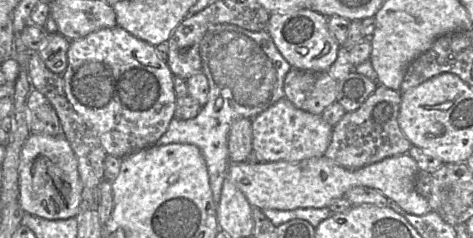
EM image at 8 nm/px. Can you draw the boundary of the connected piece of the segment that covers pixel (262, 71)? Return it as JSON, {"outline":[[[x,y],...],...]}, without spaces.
{"outline":[[[226,23],[208,27],[200,42],[199,51],[202,72],[209,84],[207,102],[192,119],[173,118],[157,144],[192,144],[200,149],[218,208],[230,164],[228,136],[232,123],[240,118],[253,119],[285,97],[284,79],[292,66],[280,54],[266,30],[253,32]]]}

